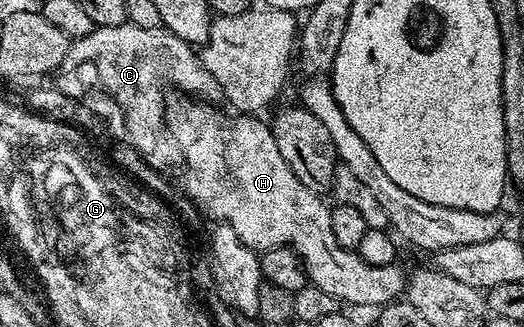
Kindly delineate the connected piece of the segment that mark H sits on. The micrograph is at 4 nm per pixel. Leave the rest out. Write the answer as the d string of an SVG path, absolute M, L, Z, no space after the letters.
M200 98L184 100L169 99L166 104L166 128L174 137L176 144L182 149L182 164L188 167L184 176L184 188L189 200L200 209L201 213L208 212L216 222L234 226L234 234L246 242L246 246L257 250L289 247L299 256L307 273L310 284L326 291L334 299L345 305L376 304L383 306L393 303L396 296L405 291L406 275L399 268L399 263L386 266L374 266L364 261L360 253L351 248L338 246L338 238L334 238L334 230L330 227L332 208L324 205L319 195L311 192L286 166L286 158L274 140L274 134L267 123L260 121L252 114L231 114L227 116L219 112L217 105L205 102Z

